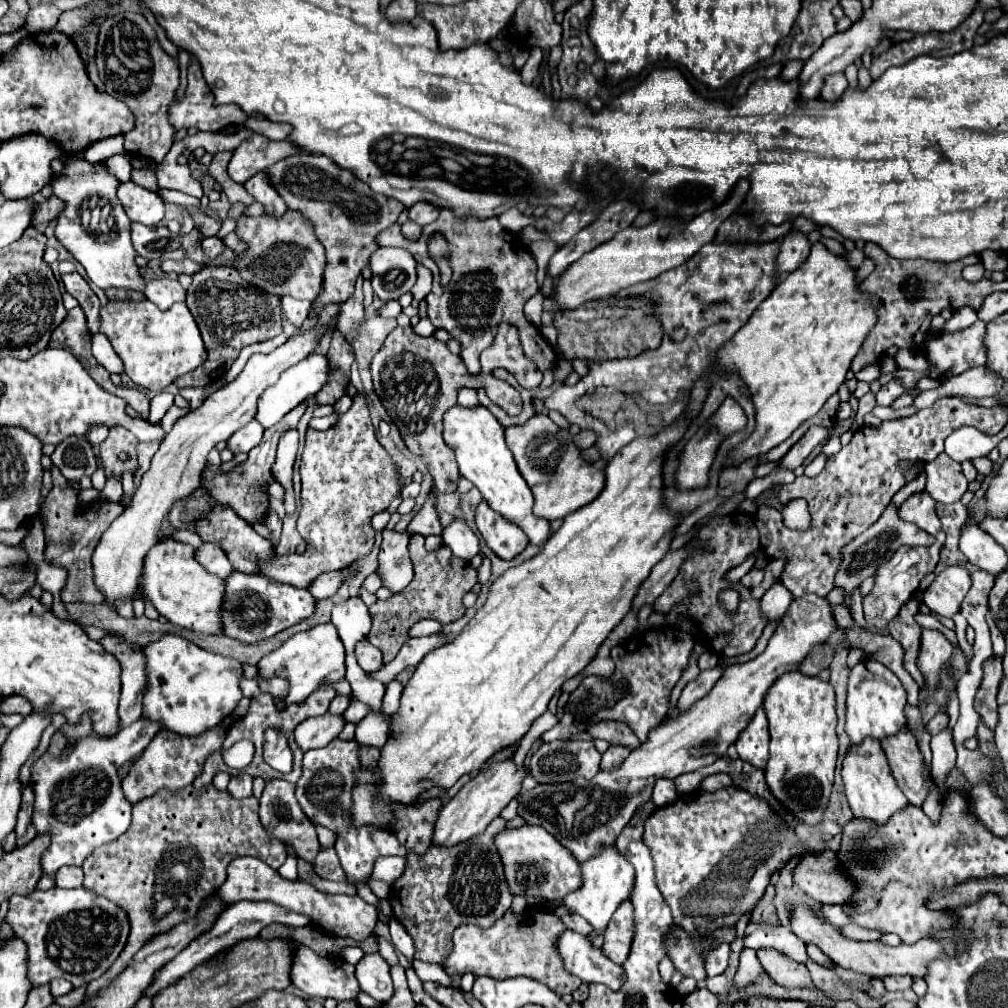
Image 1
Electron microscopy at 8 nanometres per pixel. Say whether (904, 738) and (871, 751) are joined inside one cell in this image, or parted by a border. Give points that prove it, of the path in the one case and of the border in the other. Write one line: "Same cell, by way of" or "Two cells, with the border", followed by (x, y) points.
Two cells, with the border (881, 742), (881, 747), (885, 750), (893, 777), (897, 780), (901, 791), (909, 799), (910, 804)

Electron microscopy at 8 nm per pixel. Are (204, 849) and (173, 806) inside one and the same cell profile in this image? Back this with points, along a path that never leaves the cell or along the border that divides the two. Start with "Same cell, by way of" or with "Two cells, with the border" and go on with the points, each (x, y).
Same cell, by way of (193, 829)

